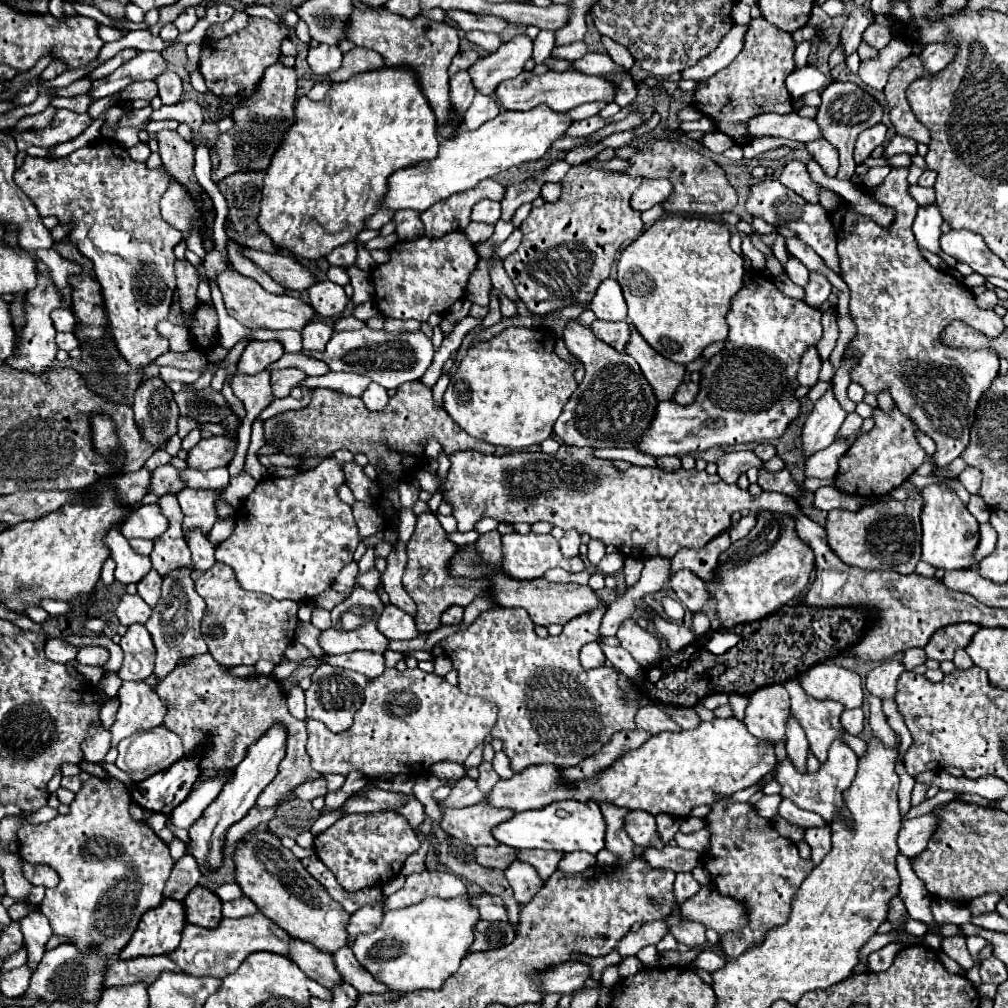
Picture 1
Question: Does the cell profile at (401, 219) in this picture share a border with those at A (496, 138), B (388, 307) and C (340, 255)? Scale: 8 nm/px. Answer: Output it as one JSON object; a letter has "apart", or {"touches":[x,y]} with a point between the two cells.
{"A":{"touches":[409,209]},"B":{"touches":[412,239]},"C":"apart"}

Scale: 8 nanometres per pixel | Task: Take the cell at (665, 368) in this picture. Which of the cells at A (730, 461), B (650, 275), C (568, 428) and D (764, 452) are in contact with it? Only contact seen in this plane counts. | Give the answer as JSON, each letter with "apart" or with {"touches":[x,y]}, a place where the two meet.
{"A":"apart","B":{"touches":[654,349]},"C":{"touches":[643,374]},"D":"apart"}

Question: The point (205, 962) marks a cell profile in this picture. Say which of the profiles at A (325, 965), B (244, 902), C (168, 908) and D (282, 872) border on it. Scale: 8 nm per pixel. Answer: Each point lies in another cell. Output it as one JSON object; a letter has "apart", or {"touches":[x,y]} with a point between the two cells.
{"A":{"touches":[288,948]},"B":{"touches":[241,916]},"C":{"touches":[180,940]},"D":{"touches":[275,922]}}

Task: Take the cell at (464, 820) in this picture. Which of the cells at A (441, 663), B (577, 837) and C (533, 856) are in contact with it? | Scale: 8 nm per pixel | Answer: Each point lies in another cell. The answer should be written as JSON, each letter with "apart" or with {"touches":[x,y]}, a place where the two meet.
{"A":"apart","B":{"touches":[498,824]},"C":"apart"}

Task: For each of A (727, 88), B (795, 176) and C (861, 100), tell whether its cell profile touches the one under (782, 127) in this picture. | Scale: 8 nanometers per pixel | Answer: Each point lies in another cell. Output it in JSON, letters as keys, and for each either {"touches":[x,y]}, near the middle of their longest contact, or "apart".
{"A":{"touches":[763,114]},"B":"apart","C":{"touches":[820,127]}}

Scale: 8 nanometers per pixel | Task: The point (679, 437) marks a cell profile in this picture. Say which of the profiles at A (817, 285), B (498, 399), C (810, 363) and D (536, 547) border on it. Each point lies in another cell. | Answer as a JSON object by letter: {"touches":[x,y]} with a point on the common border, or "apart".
{"A":{"touches":[810,305]},"B":"apart","C":{"touches":[800,361]},"D":"apart"}

